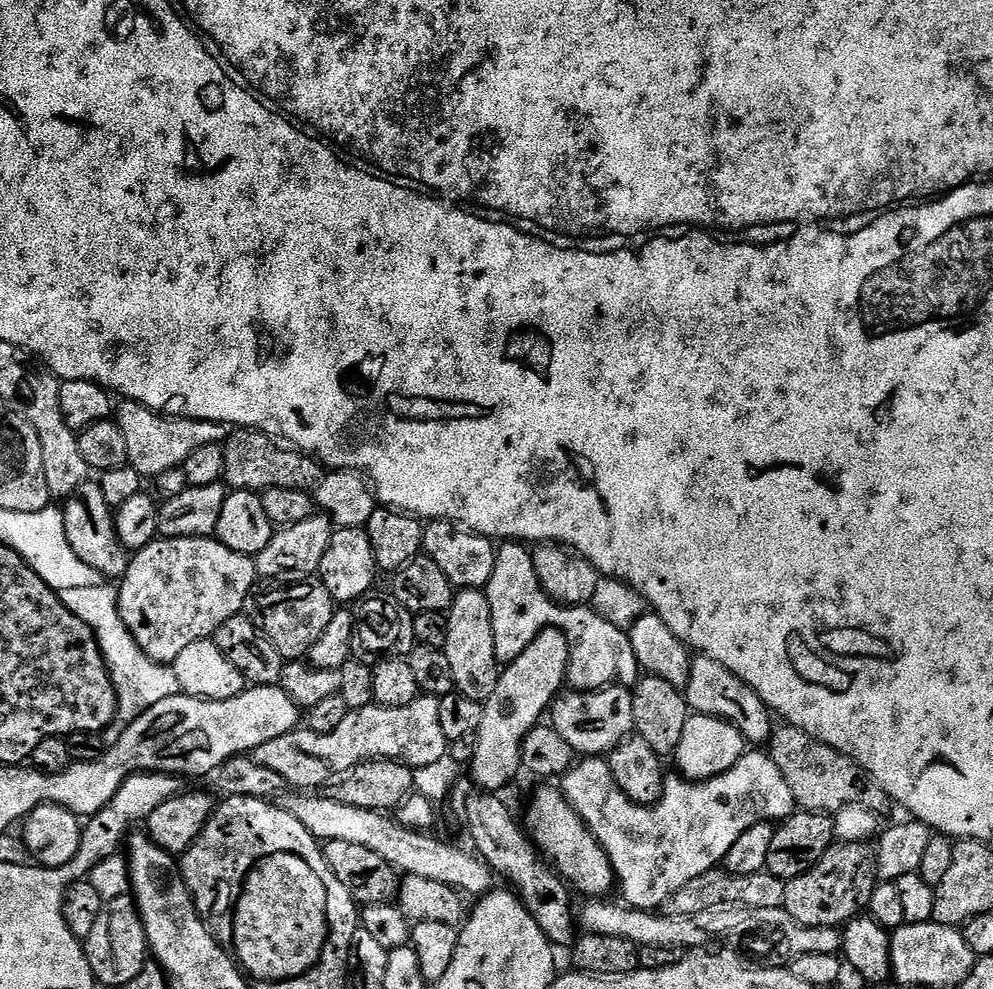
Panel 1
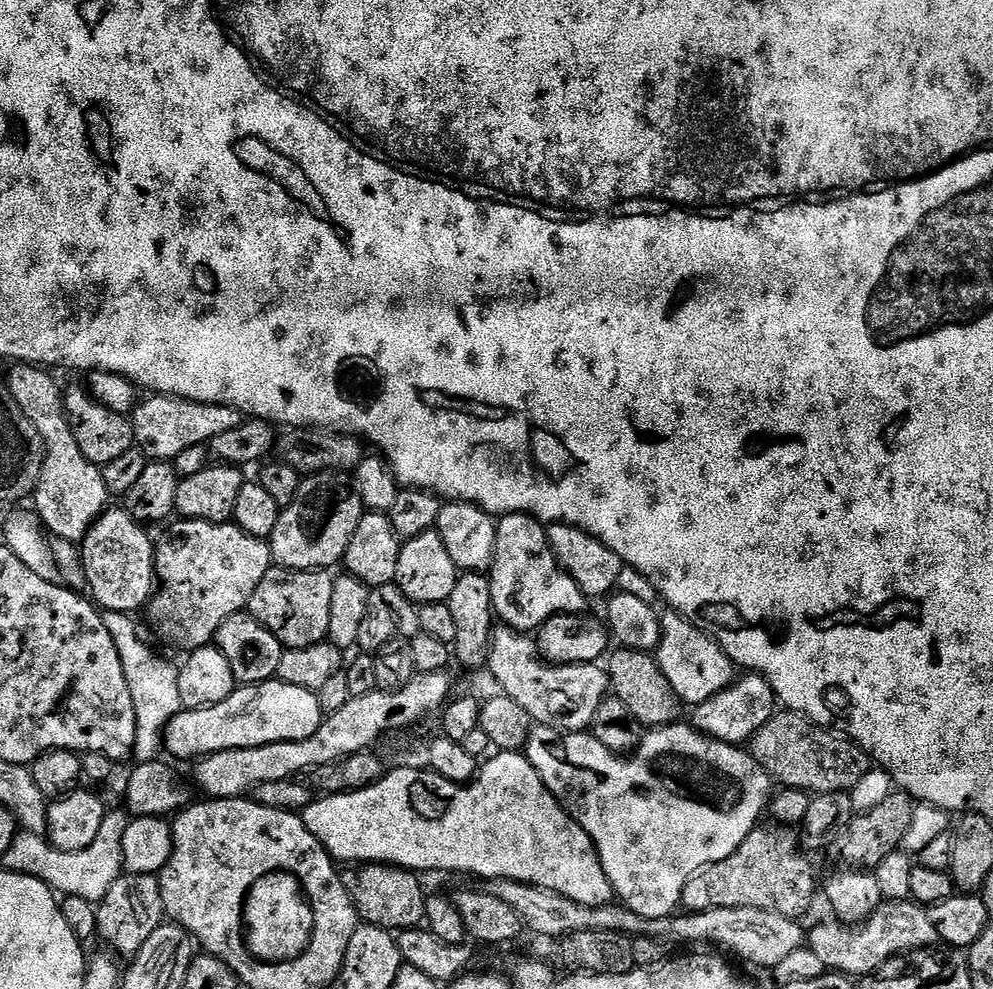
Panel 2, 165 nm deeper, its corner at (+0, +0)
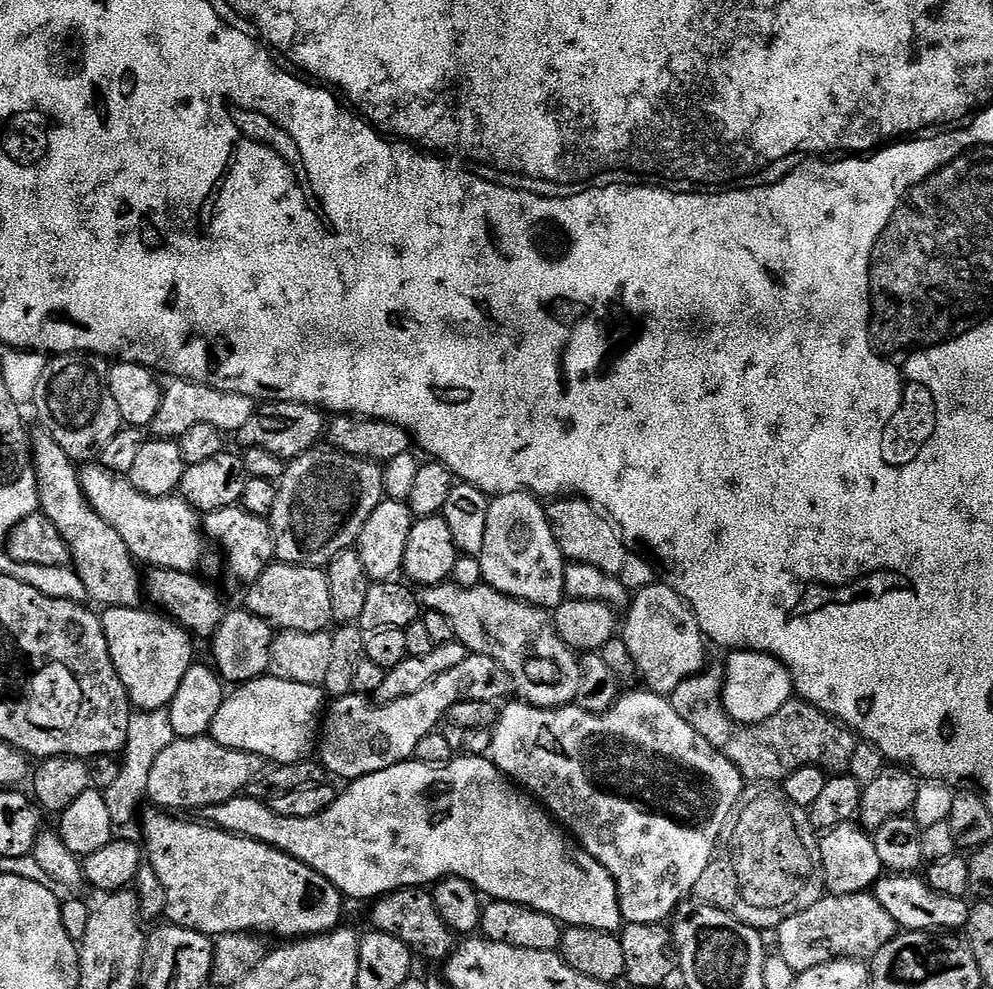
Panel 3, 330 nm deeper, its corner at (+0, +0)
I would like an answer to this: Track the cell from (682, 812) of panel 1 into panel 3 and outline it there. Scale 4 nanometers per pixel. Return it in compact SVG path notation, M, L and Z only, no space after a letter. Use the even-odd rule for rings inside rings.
M651 690L643 691L632 692L629 696L628 693L621 695L620 701L606 712L588 712L587 709L579 706L536 708L527 702L505 703L492 734L490 759L500 767L500 771L509 780L535 796L584 849L612 875L620 895L620 909L628 924L659 924L667 921L676 909L695 893L698 878L706 874L706 866L710 866L712 857L716 855L718 845L741 803L740 795L744 792L746 781L743 774L714 745L706 742L706 738L702 738L702 734L694 726L690 726L690 722L686 722L686 718L682 718L678 710L674 710L669 697L661 696L659 692Z

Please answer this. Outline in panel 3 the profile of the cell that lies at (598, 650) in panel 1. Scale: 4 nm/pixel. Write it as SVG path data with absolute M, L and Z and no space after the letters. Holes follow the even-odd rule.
M527 490L507 492L492 500L490 518L486 520L486 542L482 546L478 559L484 575L483 583L489 588L496 588L507 596L513 596L516 600L525 600L528 604L535 604L545 610L554 610L566 599L565 554L556 540L552 522L548 518L547 507L542 503L541 497Z

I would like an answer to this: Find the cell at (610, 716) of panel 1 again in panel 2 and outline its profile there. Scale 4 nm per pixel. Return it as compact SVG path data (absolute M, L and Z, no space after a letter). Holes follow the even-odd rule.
M507 626L492 629L487 671L492 671L503 695L514 698L537 725L559 728L561 732L583 732L591 729L598 706L609 695L607 671L599 663L550 664L541 658L531 635Z

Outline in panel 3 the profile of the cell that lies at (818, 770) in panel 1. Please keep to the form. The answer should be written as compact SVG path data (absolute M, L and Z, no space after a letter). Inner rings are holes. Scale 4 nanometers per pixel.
M709 667L681 682L672 691L674 710L694 726L706 742L710 742L740 771L745 781L776 780L783 782L802 766L823 768L832 774L848 769L858 743L857 733L836 717L803 698L793 698L770 718L757 724L740 724L724 705L724 674L719 667Z

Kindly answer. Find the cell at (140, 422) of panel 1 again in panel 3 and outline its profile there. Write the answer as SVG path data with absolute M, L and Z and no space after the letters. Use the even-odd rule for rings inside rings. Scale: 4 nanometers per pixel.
M176 378L171 383L167 385L162 406L150 425L151 431L160 438L181 438L186 430L201 422L210 422L210 426L218 426L226 434L239 434L258 410L257 401L246 394L218 390L208 384L199 384L197 380Z

